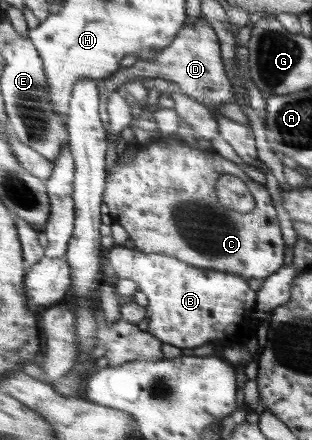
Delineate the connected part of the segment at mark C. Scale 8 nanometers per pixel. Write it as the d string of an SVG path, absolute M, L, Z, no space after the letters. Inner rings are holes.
M164 136L164 141L157 139L156 141L151 141L145 146L142 146L134 156L132 160L124 162L122 157L118 157L116 162L108 169L108 187L104 191L104 205L108 206L108 213L113 221L113 223L119 223L124 227L129 235L130 241L134 242L135 248L141 252L147 252L148 254L163 254L174 257L178 260L183 260L192 266L199 268L211 268L215 271L227 272L228 274L235 274L236 276L242 276L244 279L250 281L252 277L268 277L275 274L276 271L280 270L282 263L284 261L284 241L282 241L282 233L280 233L280 223L278 223L278 217L276 217L276 211L274 211L274 205L270 201L270 195L266 191L265 185L260 185L259 182L254 183L236 163L220 157L220 154L216 151L199 150L189 147L184 144L184 141L180 139L172 139L168 136ZM220 175L230 175L232 177L238 177L242 179L244 183L248 186L250 195L254 200L253 209L248 213L240 213L235 209L230 209L226 206L220 204L218 200L218 194L216 194L216 181Z

